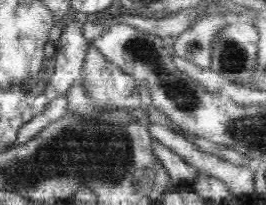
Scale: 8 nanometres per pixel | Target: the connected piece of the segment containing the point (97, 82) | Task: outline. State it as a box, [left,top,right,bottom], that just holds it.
[85,44,141,108]

